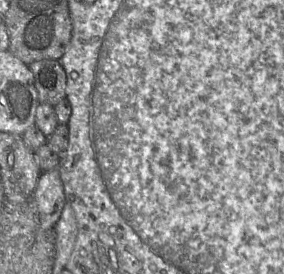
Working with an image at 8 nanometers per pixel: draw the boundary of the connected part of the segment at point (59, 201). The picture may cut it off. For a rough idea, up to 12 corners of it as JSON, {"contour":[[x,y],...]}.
{"contour":[[59,168],[41,172],[32,200],[54,229],[66,204]]}

